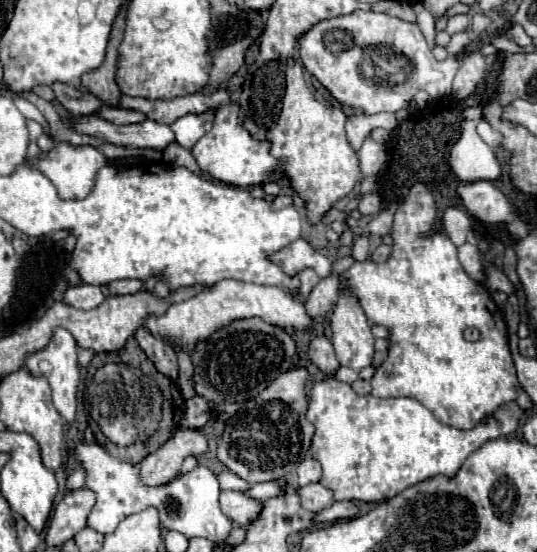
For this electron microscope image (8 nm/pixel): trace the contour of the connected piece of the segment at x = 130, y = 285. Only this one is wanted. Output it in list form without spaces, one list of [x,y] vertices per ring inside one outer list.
[[[120,279],[120,281],[110,281],[100,289],[104,295],[130,295],[134,291],[140,291],[142,285],[144,285],[142,279]]]

